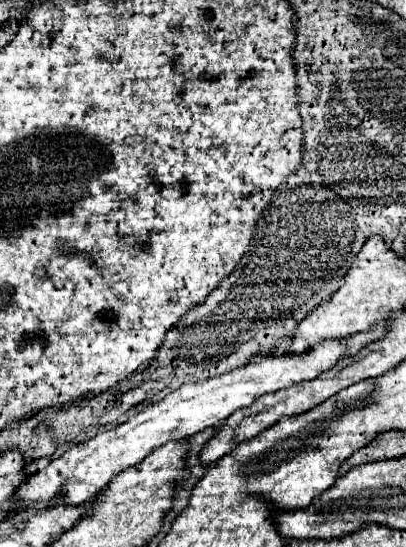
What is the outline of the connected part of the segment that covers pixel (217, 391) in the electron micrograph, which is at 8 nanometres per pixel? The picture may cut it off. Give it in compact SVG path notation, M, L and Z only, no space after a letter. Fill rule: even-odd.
M377 323L365 333L313 345L309 353L303 353L303 355L263 357L257 363L247 363L229 373L223 373L205 381L197 381L197 383L185 383L173 393L169 393L165 399L161 399L159 403L145 407L141 413L129 417L125 423L117 425L115 429L97 433L85 443L79 443L71 447L69 451L65 451L61 457L53 459L45 469L37 471L35 475L27 479L25 485L21 485L17 497L21 499L23 507L37 501L55 499L57 493L63 493L63 499L69 505L85 503L91 497L95 497L103 487L107 487L107 483L117 473L141 463L155 447L161 447L173 439L187 439L207 427L217 427L229 415L233 415L233 411L239 411L239 407L253 405L253 401L265 393L281 391L291 385L317 379L317 375L321 375L323 371L329 371L339 359L347 355L357 355L357 351L361 351L369 343L383 339L387 331L389 331L389 323Z

